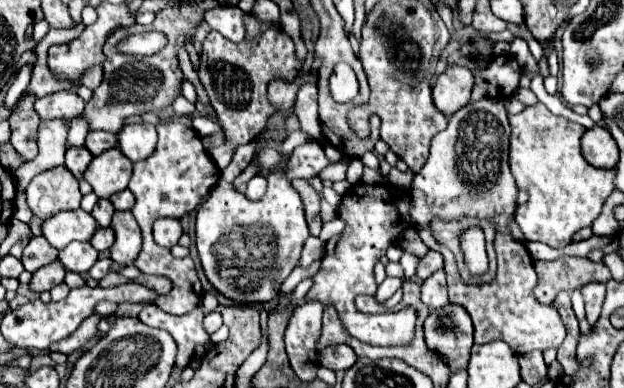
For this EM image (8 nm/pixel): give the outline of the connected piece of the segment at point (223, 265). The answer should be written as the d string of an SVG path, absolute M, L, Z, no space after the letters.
M306 142L294 148L294 152L290 154L288 162L282 168L268 174L268 192L262 200L250 202L246 196L240 196L240 192L236 192L232 184L226 184L224 180L216 184L216 188L200 204L196 214L196 248L210 284L220 294L228 296L236 304L256 304L256 302L262 304L262 302L278 298L280 284L298 266L304 242L310 236L308 224L304 218L302 200L298 192L290 186L290 180L318 176L318 172L326 166L328 166L328 158L324 154L324 146L318 142Z

